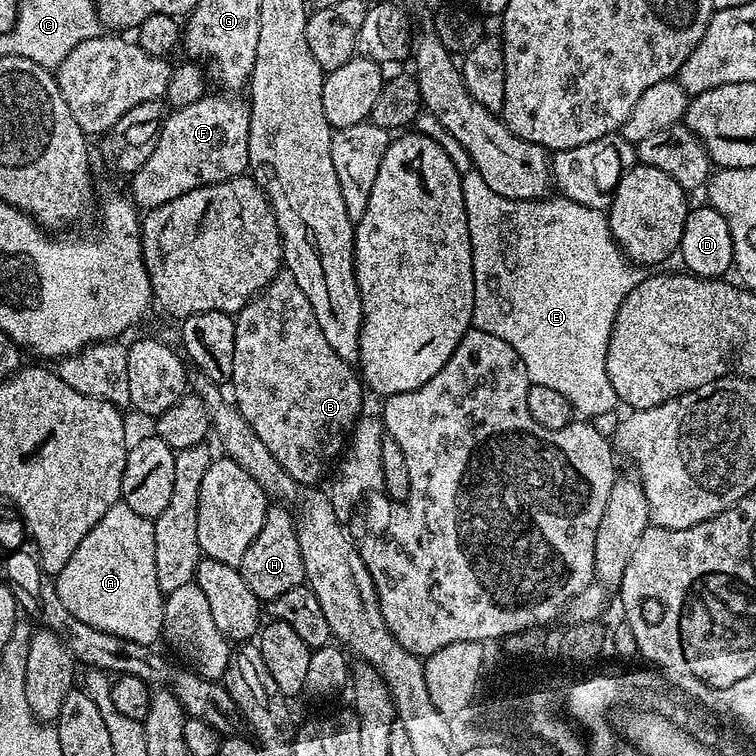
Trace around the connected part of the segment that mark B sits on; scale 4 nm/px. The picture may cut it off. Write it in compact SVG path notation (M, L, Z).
M287 270L280 271L263 290L256 293L250 303L242 306L242 310L235 313L234 319L236 321L236 329L234 330L234 370L230 381L233 396L231 396L231 399L234 401L234 405L242 414L242 418L246 418L246 422L254 430L254 434L258 434L258 438L262 438L266 450L270 450L270 454L274 454L274 458L278 458L278 462L284 467L286 474L290 474L290 478L294 478L305 486L319 485L321 483L319 480L323 478L328 463L330 463L330 468L333 461L341 455L356 421L362 415L360 407L364 404L366 388L358 375L357 369L349 361L338 358L338 354L334 352L330 342L326 342L326 334L322 334L322 326L318 326L318 318L310 306L310 301L306 298L306 294L302 294L302 286L298 286L298 282L294 282L294 274L290 274Z

